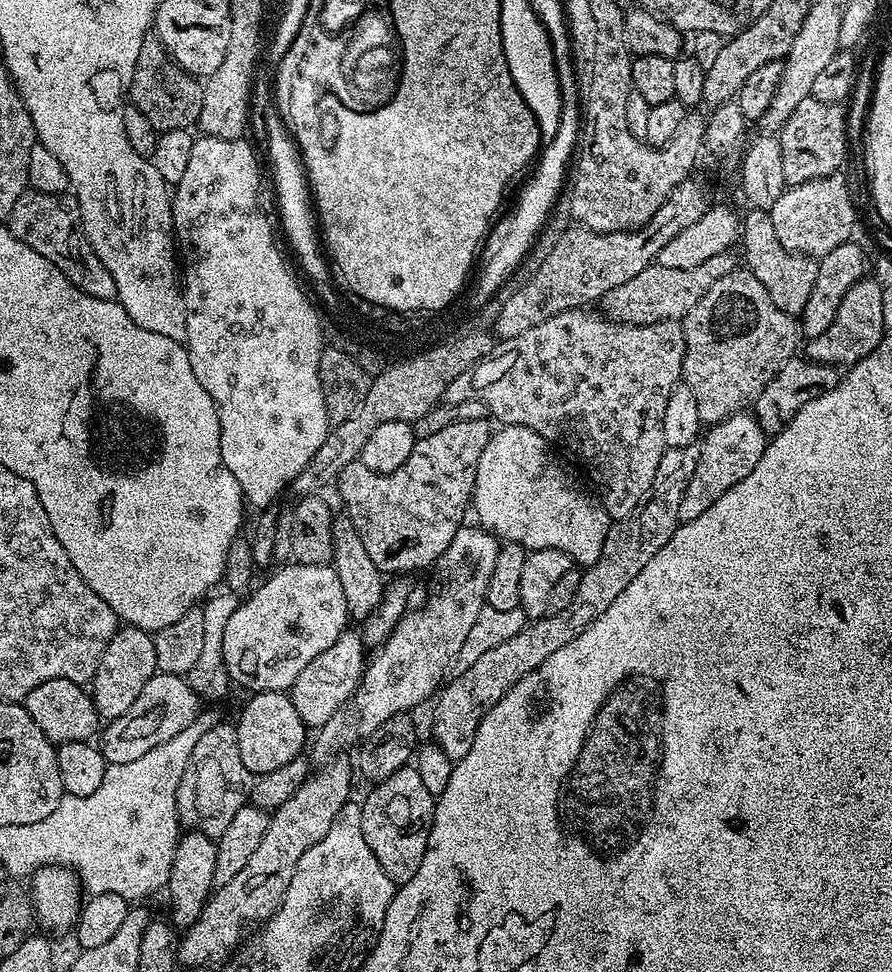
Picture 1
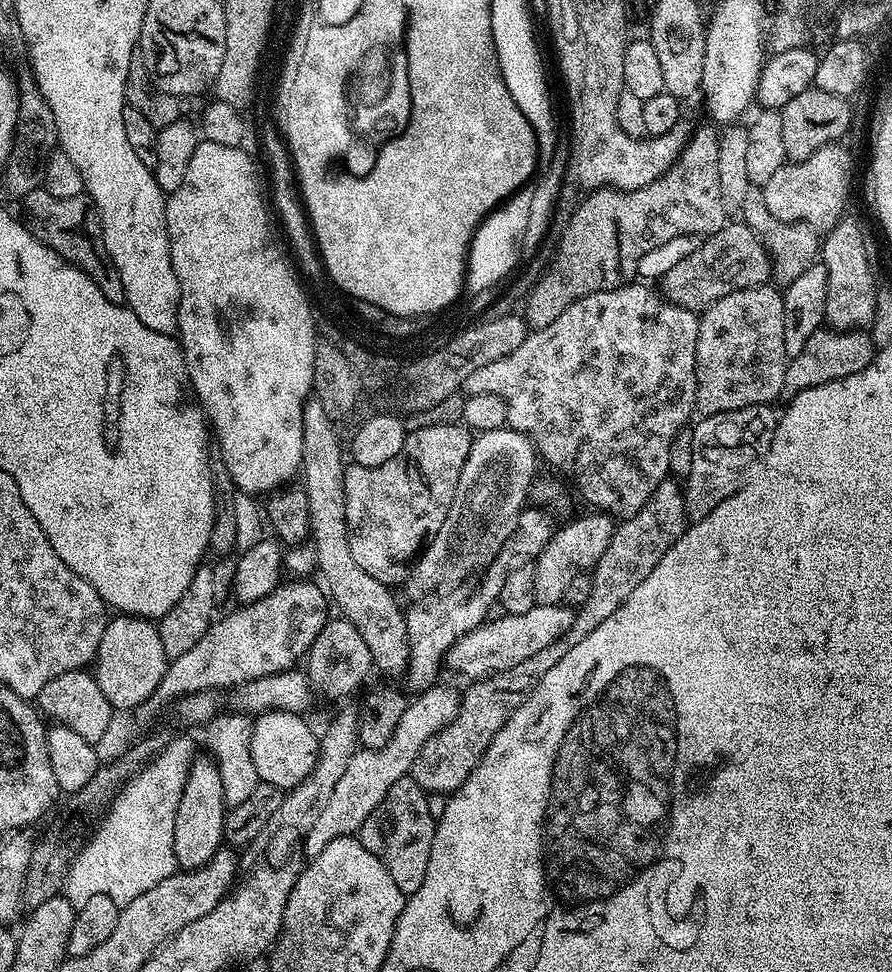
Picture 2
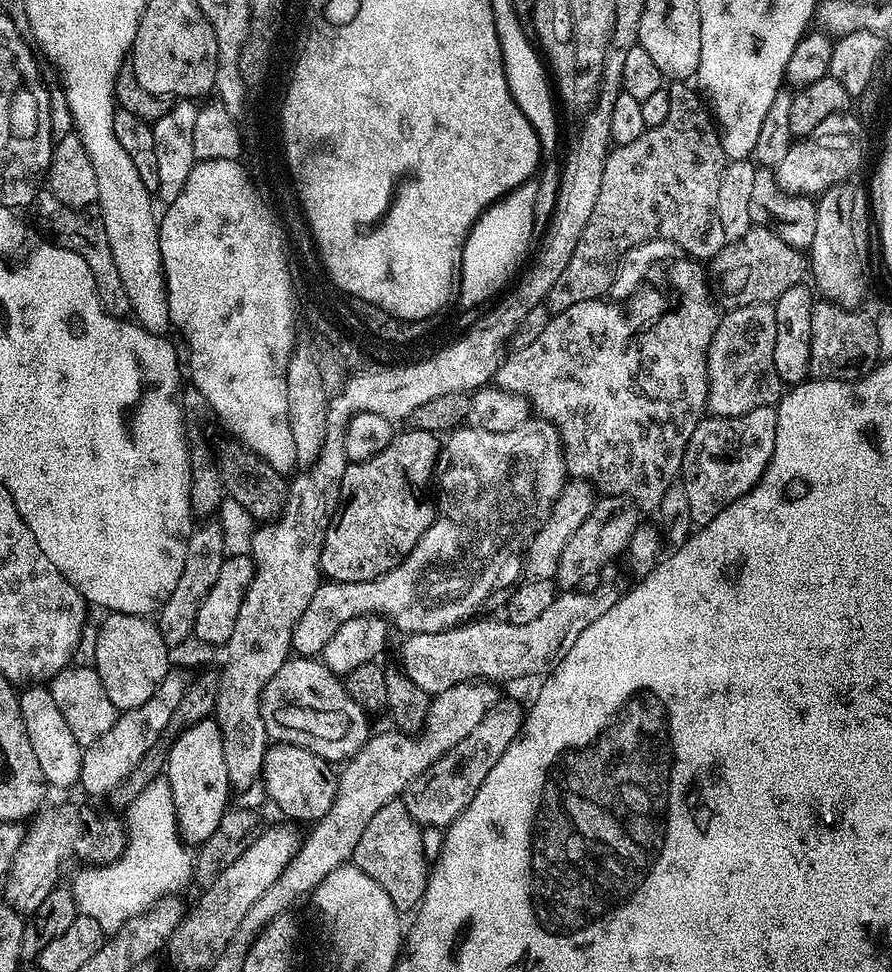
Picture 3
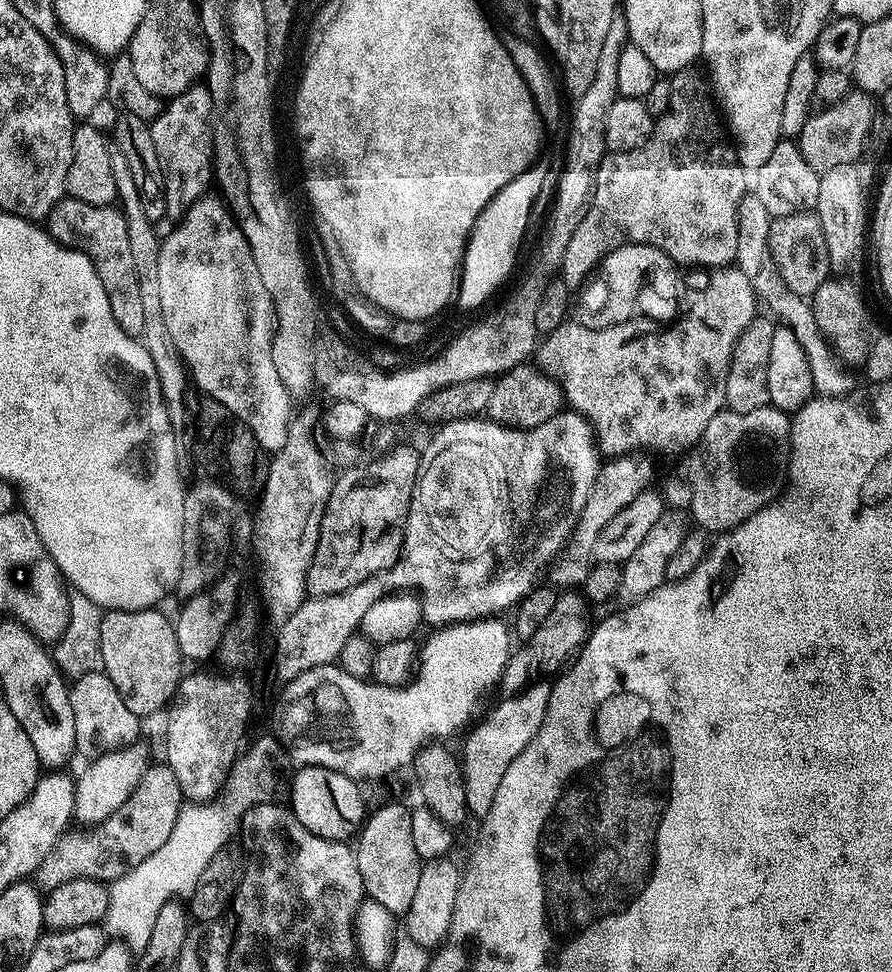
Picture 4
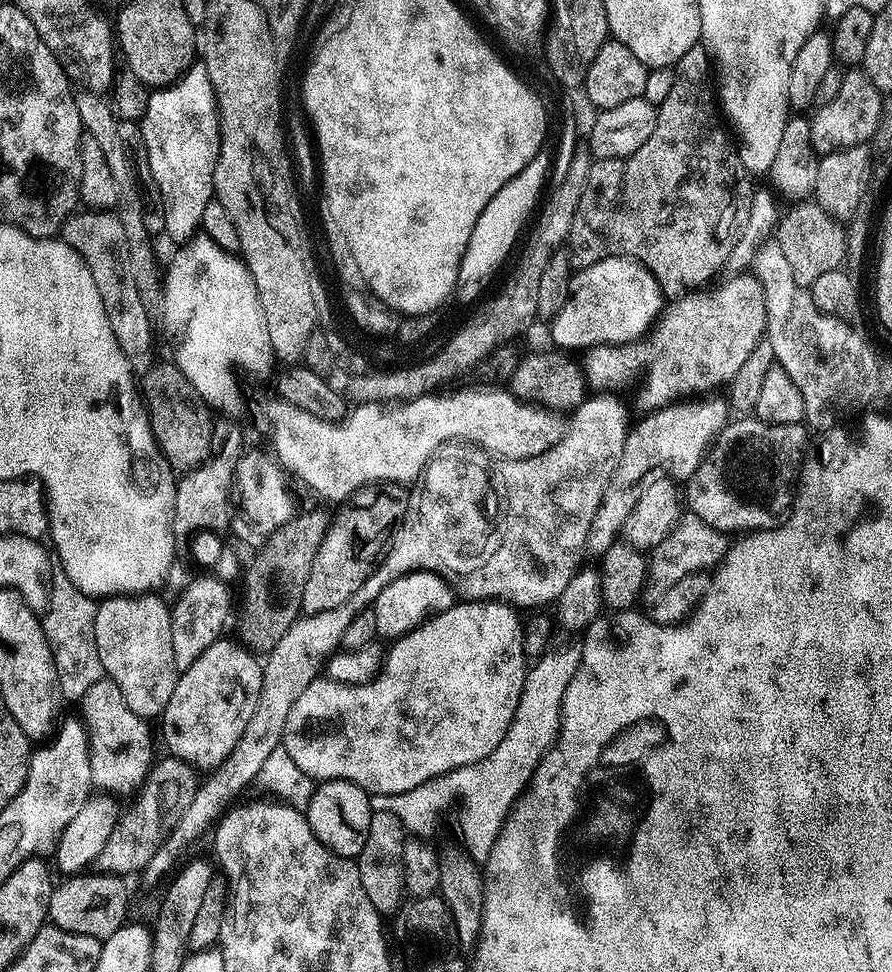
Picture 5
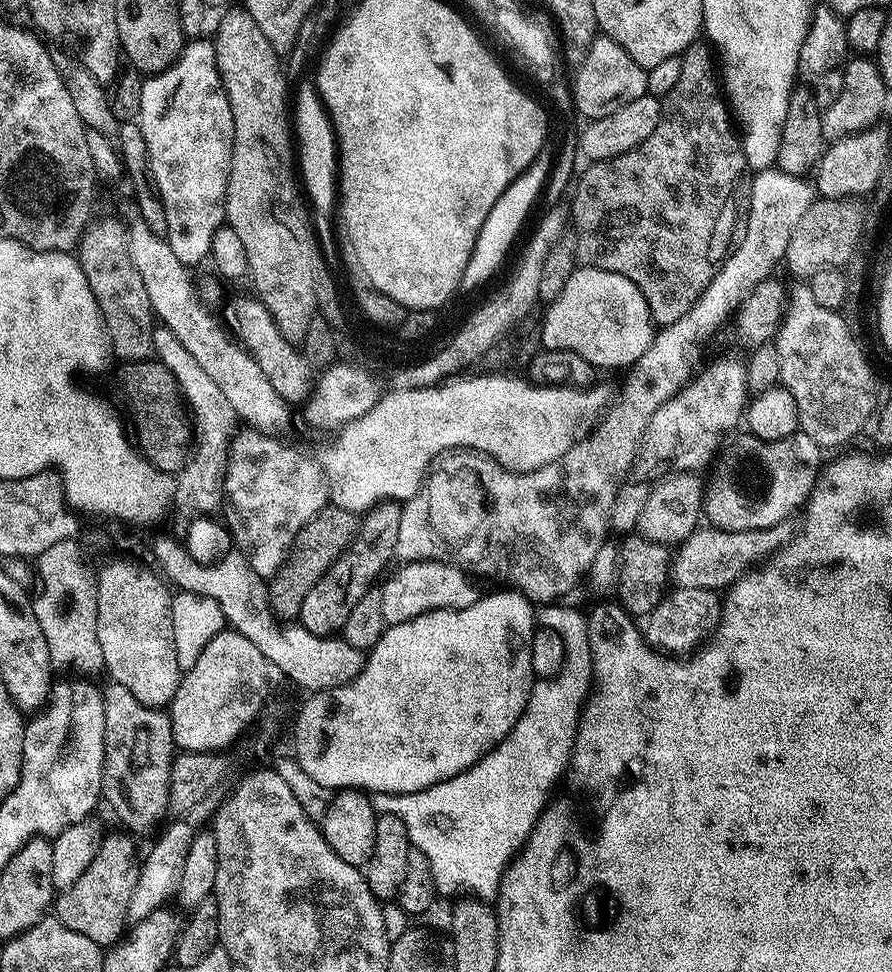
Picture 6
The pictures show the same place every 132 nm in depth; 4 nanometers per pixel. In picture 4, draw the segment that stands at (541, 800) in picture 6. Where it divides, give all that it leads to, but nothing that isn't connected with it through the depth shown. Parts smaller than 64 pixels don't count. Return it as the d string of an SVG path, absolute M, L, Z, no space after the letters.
M533 682L522 692L505 695L503 697L505 700L497 706L496 710L465 738L462 771L469 813L477 812L477 817L480 818L488 813L494 794L498 790L498 782L502 782L502 774L506 774L510 762L514 762L514 758L522 754L522 750L542 726L551 693L551 683Z

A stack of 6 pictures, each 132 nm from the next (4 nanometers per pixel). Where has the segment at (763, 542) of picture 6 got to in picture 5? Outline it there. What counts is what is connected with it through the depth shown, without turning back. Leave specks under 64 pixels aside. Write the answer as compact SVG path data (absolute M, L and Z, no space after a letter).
M690 510L685 511L670 530L670 534L666 534L666 538L662 538L662 542L658 542L658 546L651 549L647 557L648 576L644 579L643 603L648 603L648 606L655 605L662 598L662 594L670 590L670 586L678 586L678 582L699 573L698 570L702 568L715 569L724 559L729 547L730 540L725 533L702 522L702 518L698 518Z

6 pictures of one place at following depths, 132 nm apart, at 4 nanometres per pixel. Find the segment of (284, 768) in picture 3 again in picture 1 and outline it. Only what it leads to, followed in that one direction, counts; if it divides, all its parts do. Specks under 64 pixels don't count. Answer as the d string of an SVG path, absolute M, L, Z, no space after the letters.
M253 692L247 698L249 700L240 712L240 721L234 724L238 734L238 754L242 754L246 770L254 774L278 770L278 766L286 766L286 762L305 751L306 726L302 718L298 718L298 710L294 710L288 692Z

